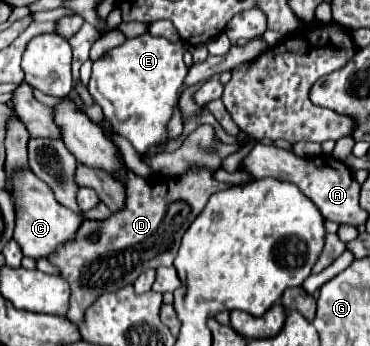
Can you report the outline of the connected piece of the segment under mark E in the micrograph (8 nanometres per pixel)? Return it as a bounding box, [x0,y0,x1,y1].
[88,32,188,154]

